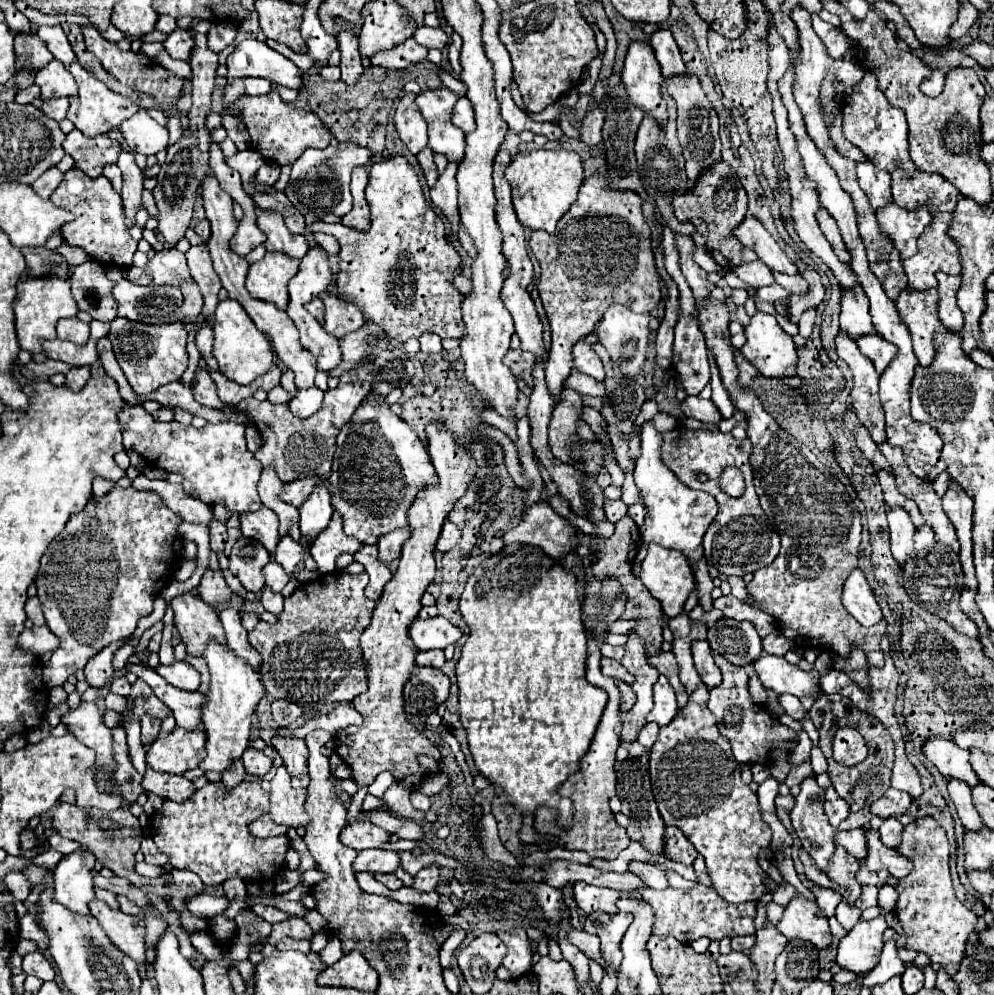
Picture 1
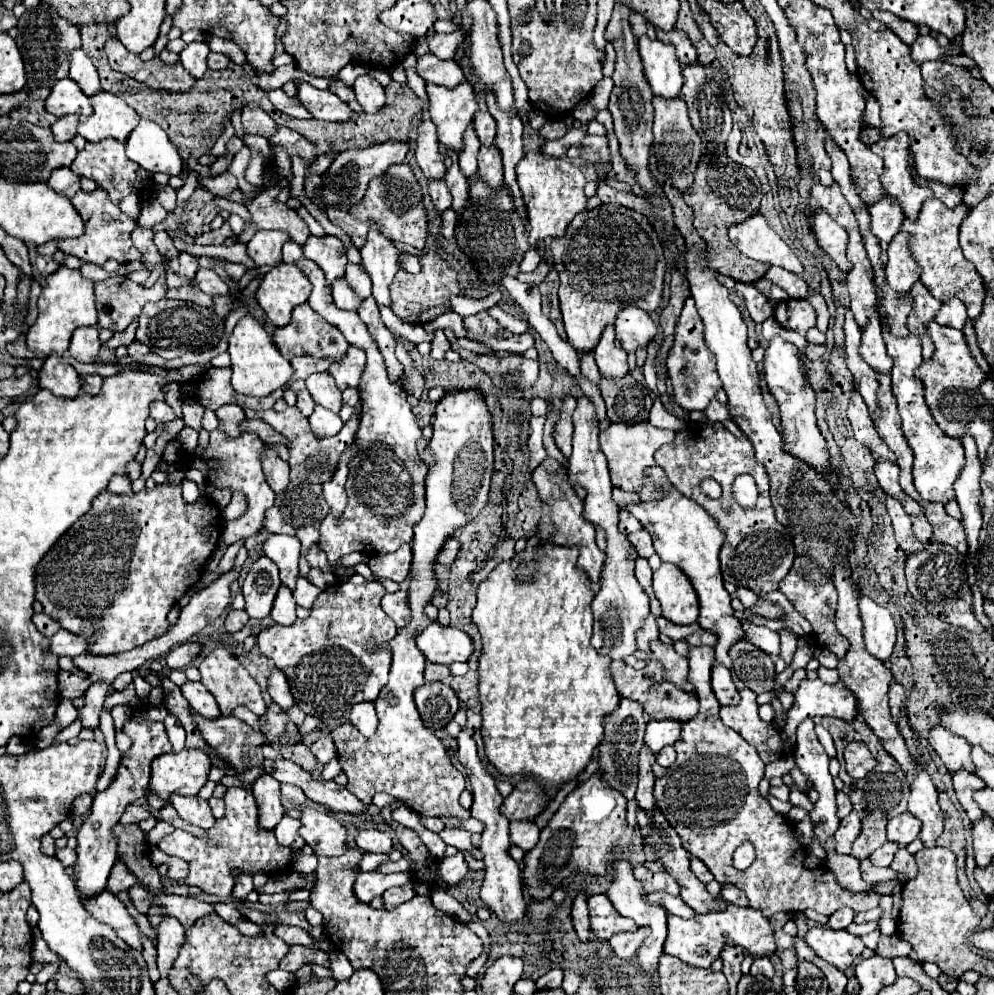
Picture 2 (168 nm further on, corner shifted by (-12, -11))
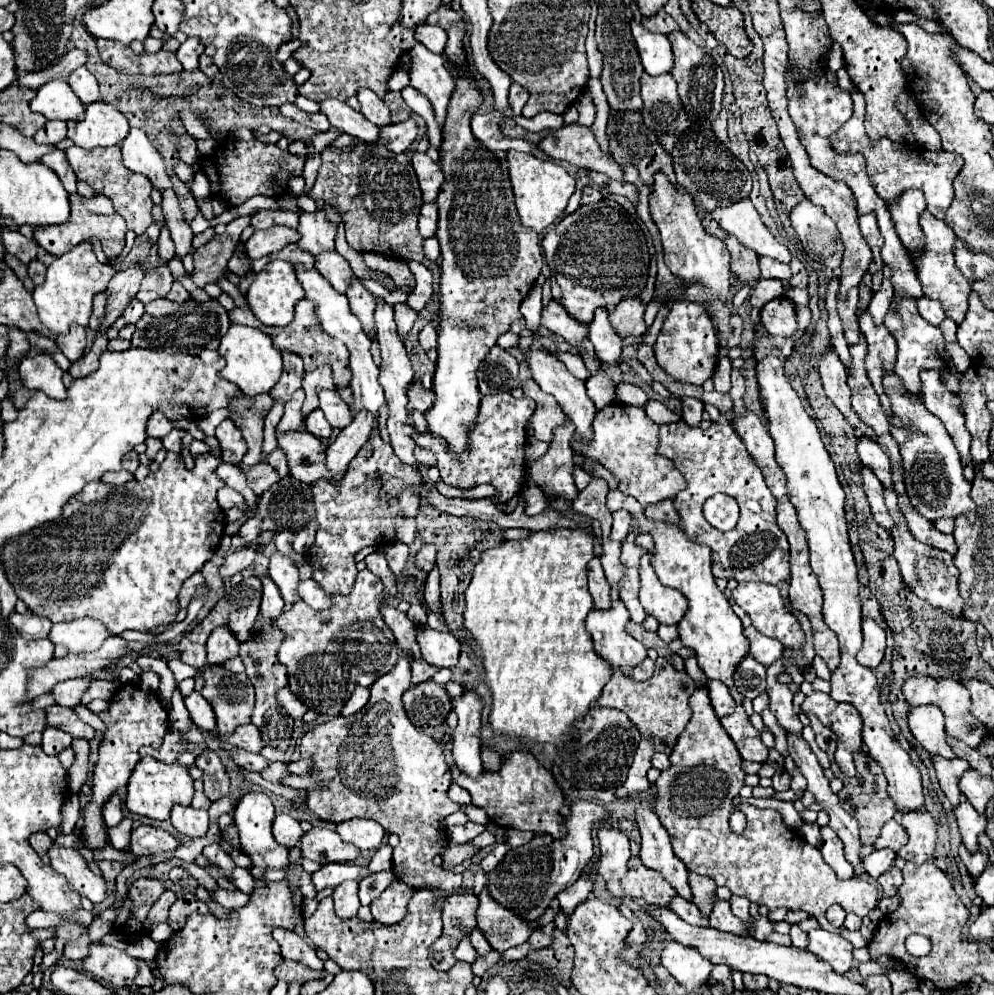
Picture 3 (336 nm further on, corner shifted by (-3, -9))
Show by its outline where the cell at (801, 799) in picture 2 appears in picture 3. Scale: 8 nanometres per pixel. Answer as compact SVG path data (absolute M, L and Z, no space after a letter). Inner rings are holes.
M777 770L775 772L775 776L773 776L773 788L777 792L789 790L789 774L787 774L787 770Z

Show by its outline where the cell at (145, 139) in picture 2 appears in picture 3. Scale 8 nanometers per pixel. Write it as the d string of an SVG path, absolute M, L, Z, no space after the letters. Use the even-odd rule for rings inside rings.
M131 128L129 136L121 144L121 150L123 150L123 166L127 170L147 176L153 188L157 190L171 188L171 180L165 172L165 160L149 142L143 130Z

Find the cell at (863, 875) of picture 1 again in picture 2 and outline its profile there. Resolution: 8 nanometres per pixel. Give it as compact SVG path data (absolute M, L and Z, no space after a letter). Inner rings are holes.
M868 860L860 864L860 872L862 872L862 878L874 886L874 884L880 884L880 882L886 882L886 880L896 880L896 872L892 868L876 868L872 866Z

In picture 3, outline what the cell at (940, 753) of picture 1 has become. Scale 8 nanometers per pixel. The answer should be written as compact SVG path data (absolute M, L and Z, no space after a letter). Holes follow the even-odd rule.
M915 706L907 712L909 730L915 740L931 754L953 758L953 750L945 740L945 722L943 712L937 706Z

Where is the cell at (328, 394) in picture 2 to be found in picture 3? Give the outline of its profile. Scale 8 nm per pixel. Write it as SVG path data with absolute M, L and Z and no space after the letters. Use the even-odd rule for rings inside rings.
M321 390L319 400L321 400L321 410L333 428L345 428L347 424L353 422L353 412L339 398L337 390Z

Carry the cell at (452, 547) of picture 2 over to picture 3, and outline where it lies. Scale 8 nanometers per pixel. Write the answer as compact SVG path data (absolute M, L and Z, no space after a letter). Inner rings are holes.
M423 544L421 550L415 554L415 566L419 570L431 572L431 568L435 566L435 556L437 556L437 548L433 544Z

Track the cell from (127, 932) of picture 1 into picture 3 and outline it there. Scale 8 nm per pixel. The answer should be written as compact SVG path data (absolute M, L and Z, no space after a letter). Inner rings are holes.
M53 844L47 850L49 858L51 858L51 866L63 874L69 884L81 894L87 896L93 904L103 902L107 898L105 892L105 880L99 878L97 874L93 874L85 862L85 858L79 854L77 848L63 848Z

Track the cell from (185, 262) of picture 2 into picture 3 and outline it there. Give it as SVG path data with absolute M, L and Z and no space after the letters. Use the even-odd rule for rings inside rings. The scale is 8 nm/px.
M173 188L169 190L163 190L163 214L165 214L165 222L167 222L167 228L171 232L171 238L175 242L175 248L177 248L177 258L183 258L189 248L191 248L191 240L193 240L193 232L183 216L183 210L177 202L177 196L173 192Z

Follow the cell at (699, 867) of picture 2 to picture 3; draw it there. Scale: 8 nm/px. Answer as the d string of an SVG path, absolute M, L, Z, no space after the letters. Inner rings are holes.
M689 874L689 884L691 884L691 890L693 890L693 904L701 912L709 914L713 910L715 898L717 898L717 894L715 894L717 884L711 878L697 876L697 874Z

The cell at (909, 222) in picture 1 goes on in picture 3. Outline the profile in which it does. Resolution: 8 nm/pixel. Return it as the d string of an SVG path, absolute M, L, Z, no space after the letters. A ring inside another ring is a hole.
M885 266L883 268L883 286L881 286L879 292L873 294L873 298L871 298L869 306L867 306L867 312L871 314L871 318L873 318L873 322L877 326L883 324L883 318L885 318L889 306L891 306L891 300L893 300L893 284L891 284L889 268Z

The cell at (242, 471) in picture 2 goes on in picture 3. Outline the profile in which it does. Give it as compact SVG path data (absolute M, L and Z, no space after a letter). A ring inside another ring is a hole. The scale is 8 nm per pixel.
M263 462L263 464L255 464L255 466L245 466L245 464L239 464L239 468L245 472L247 476L247 482L249 482L249 488L261 496L265 490L269 490L275 482L279 482L279 474L277 470L269 464L269 462Z

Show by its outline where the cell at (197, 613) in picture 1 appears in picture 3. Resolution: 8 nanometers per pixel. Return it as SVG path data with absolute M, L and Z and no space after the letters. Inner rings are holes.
M205 666L203 678L205 688L201 694L215 710L217 732L221 736L233 734L235 728L251 722L255 690L245 674L233 674L219 666Z

